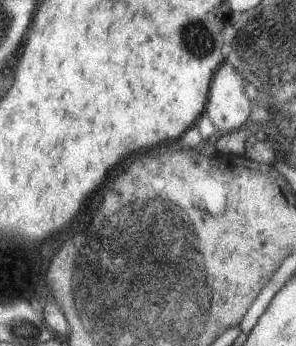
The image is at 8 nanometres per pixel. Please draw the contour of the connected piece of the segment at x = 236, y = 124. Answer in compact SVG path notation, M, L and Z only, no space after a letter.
M227 61L214 72L204 114L209 116L212 124L215 125L217 135L232 132L242 126L249 125L248 116L252 112L254 102L246 96L246 90L244 90L246 82L236 68Z

